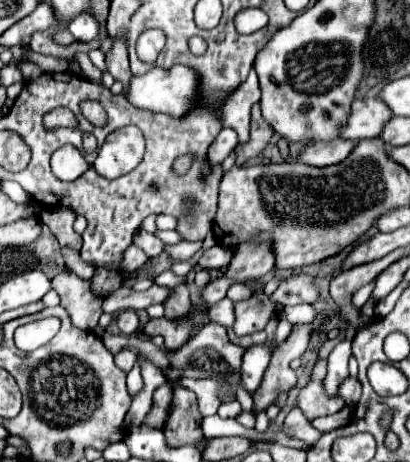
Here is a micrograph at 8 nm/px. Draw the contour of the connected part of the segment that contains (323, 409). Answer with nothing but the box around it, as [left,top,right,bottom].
[294,365,346,421]

